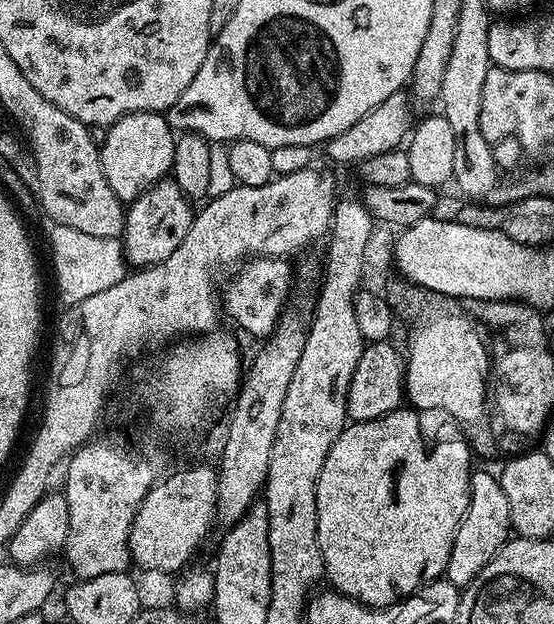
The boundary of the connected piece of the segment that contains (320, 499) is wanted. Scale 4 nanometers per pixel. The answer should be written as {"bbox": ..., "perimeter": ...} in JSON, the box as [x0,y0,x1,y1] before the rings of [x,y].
{"bbox":[316,408,474,606],"perimeter":[[[401,408],[392,410],[386,416],[366,420],[365,422],[352,422],[345,425],[344,431],[334,440],[334,448],[326,456],[326,460],[320,469],[318,476],[318,488],[316,489],[316,519],[318,520],[318,544],[320,555],[324,561],[323,573],[328,574],[331,589],[337,594],[345,594],[347,598],[353,598],[355,602],[363,606],[393,606],[395,602],[403,602],[405,598],[411,598],[417,590],[426,582],[433,582],[435,578],[441,577],[448,569],[450,552],[454,548],[454,536],[460,527],[460,521],[470,500],[470,480],[474,469],[474,454],[468,442],[463,437],[448,438],[445,442],[437,444],[433,450],[424,447],[426,438],[421,433],[421,419],[416,419],[417,411],[412,408]]]}

